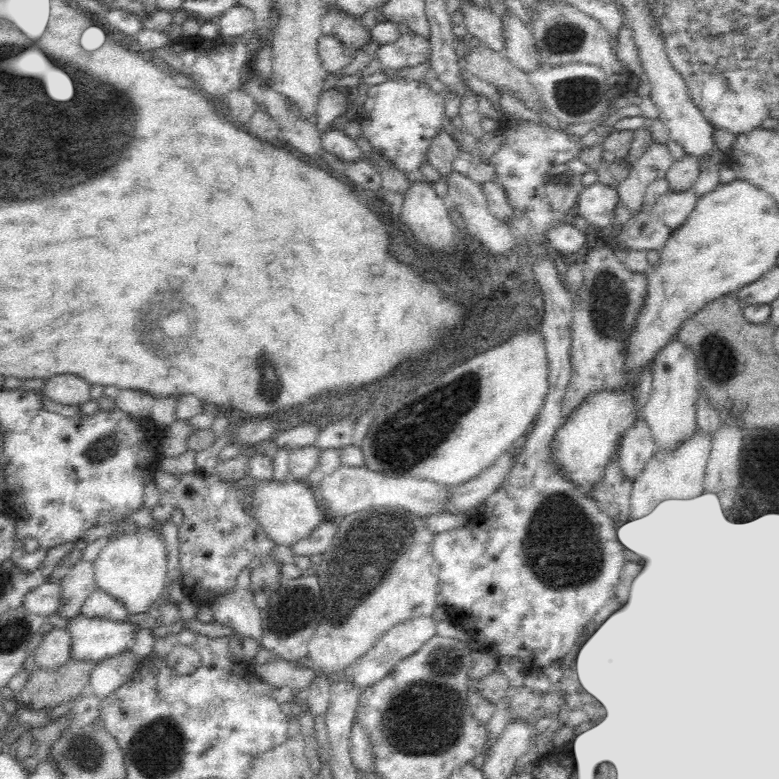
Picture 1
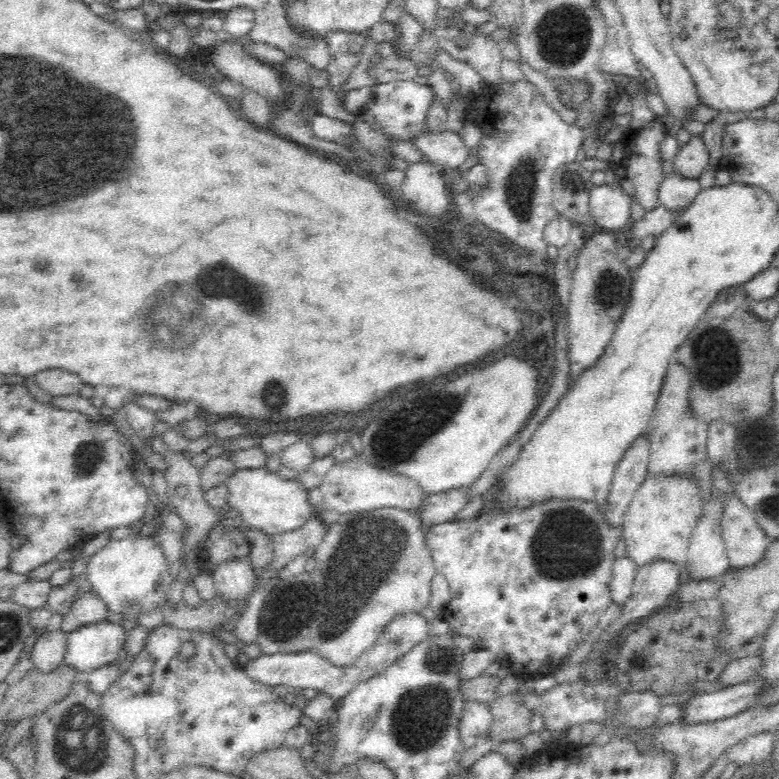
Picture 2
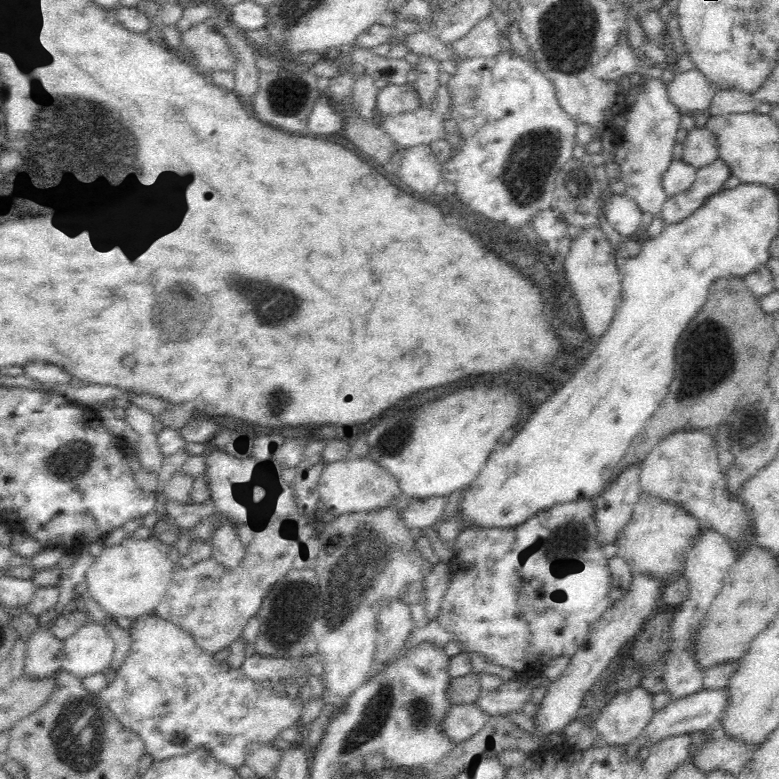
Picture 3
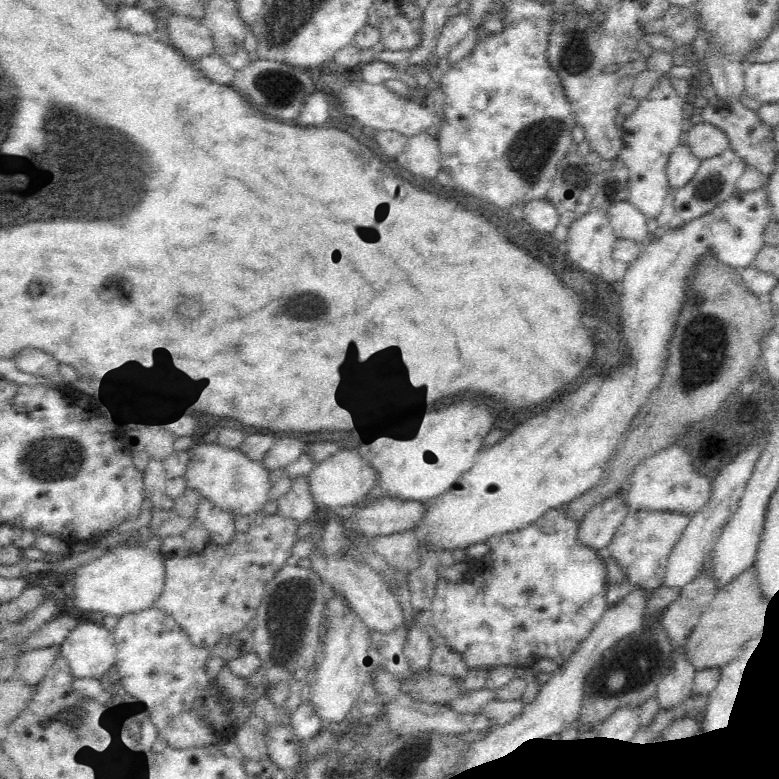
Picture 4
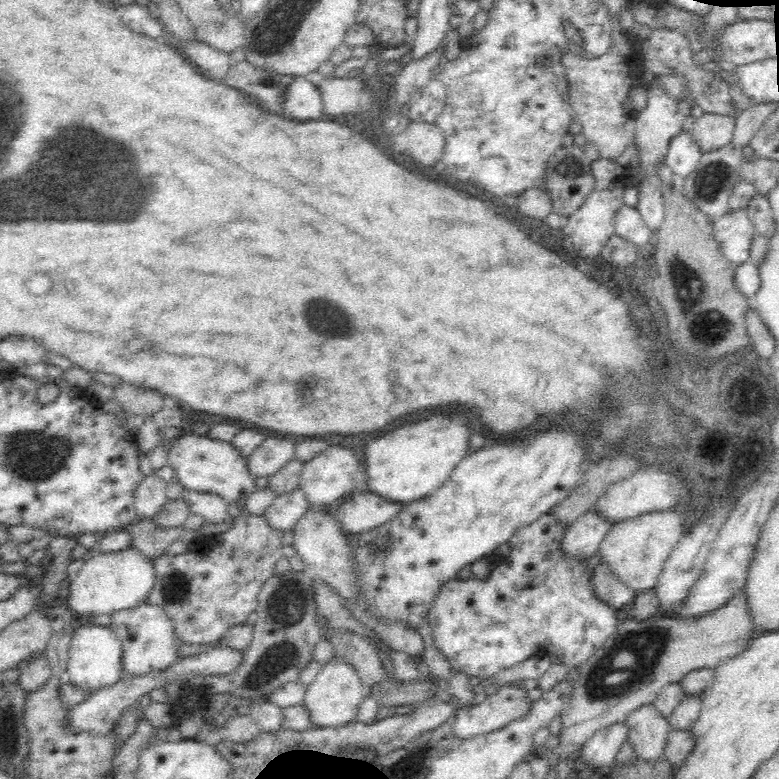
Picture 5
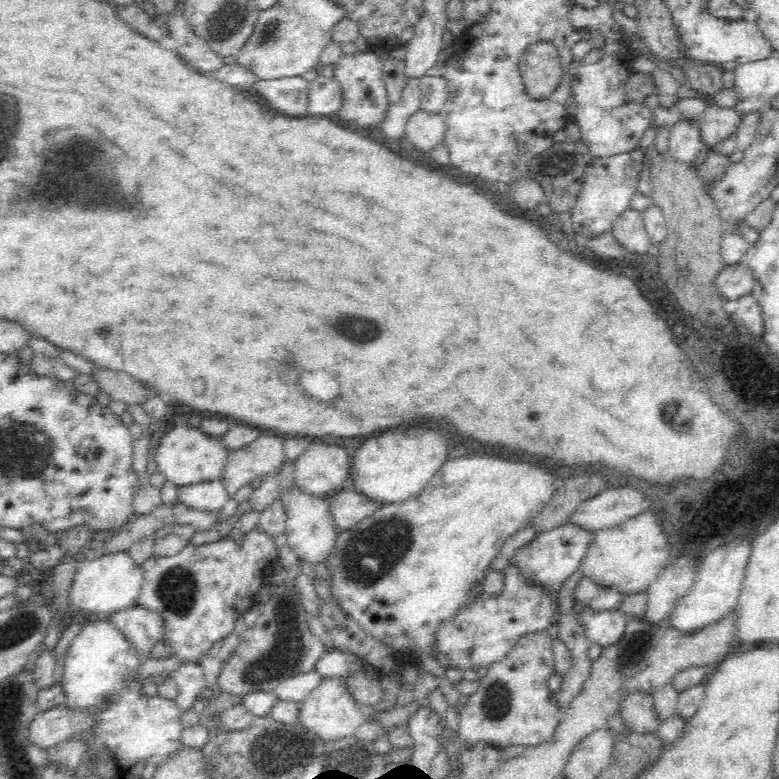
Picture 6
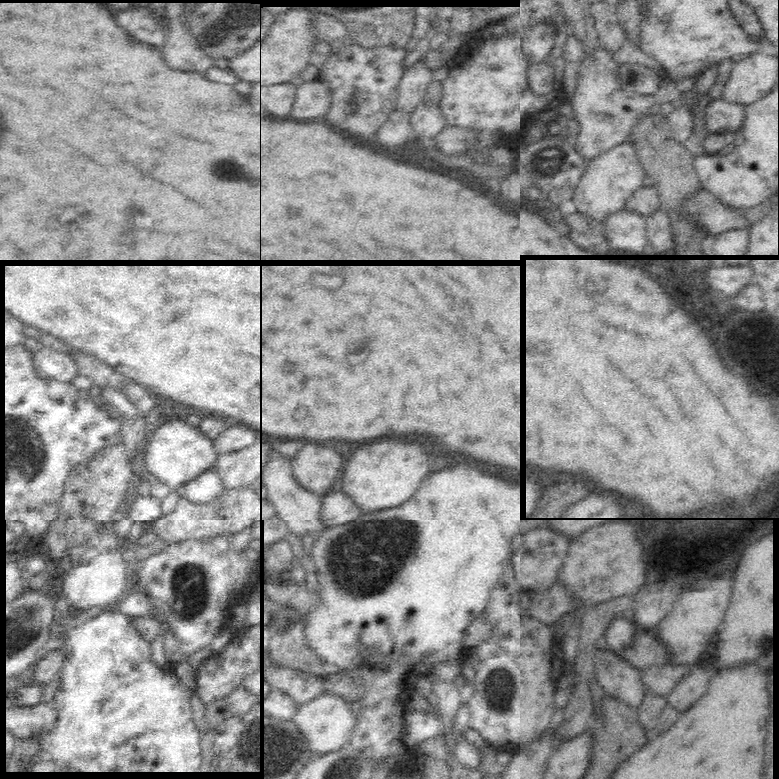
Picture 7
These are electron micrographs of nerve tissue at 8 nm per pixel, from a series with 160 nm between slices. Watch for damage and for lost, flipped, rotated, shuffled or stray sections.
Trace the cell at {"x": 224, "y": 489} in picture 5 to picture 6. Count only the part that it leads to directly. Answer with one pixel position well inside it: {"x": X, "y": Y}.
{"x": 186, "y": 455}

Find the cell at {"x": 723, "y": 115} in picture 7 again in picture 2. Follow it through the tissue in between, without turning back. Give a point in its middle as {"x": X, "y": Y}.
{"x": 692, "y": 159}

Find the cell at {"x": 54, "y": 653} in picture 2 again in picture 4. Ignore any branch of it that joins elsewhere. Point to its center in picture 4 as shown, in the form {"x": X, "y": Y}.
{"x": 31, "y": 669}

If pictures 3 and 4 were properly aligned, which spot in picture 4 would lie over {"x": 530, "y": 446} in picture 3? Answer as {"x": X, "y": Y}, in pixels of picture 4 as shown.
{"x": 530, "y": 446}

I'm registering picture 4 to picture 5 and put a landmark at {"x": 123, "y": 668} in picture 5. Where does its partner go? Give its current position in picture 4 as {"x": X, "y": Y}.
{"x": 123, "y": 668}

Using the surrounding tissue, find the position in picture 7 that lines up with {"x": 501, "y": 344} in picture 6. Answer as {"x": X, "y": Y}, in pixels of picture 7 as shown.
{"x": 503, "y": 350}

